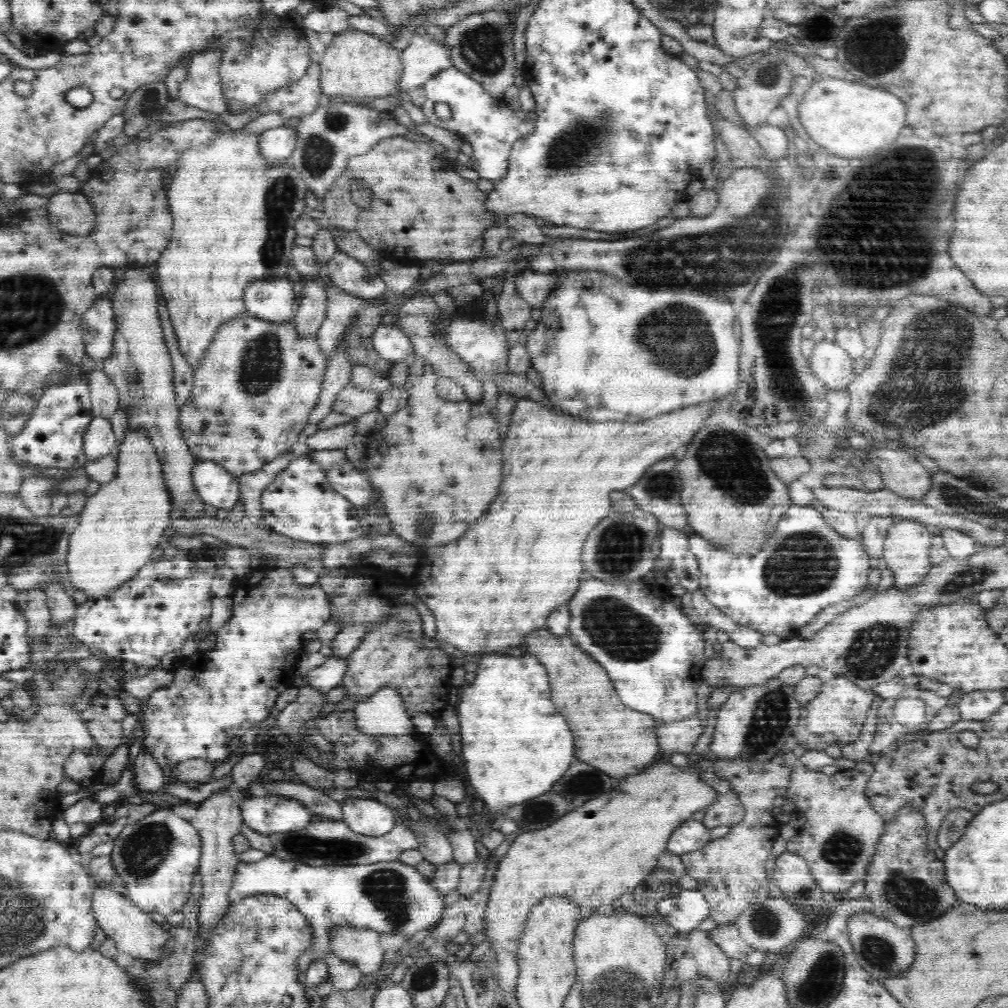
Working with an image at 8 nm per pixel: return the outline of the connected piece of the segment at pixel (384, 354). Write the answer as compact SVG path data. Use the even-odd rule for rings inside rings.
M381 324L371 336L371 341L377 356L392 364L414 356L412 339L398 326Z

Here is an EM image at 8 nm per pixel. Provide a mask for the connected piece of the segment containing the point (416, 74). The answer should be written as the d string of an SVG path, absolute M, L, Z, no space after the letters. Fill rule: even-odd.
M425 34L412 36L410 44L401 52L404 70L398 83L399 90L422 88L437 73L453 67L449 48Z

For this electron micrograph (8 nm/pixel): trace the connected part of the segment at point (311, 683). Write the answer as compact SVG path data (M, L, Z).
M334 656L326 657L326 661L322 666L317 666L303 675L304 682L312 690L328 692L337 685L340 685L347 665L348 658L336 659Z

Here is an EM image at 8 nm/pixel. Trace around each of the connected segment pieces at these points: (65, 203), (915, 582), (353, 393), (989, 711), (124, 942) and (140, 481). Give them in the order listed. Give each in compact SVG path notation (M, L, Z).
M57 192L49 197L46 210L53 226L72 236L85 236L93 228L96 215L82 192Z
M904 518L894 520L886 536L883 545L884 556L882 556L887 563L887 568L894 573L894 590L907 593L911 588L923 584L933 567L929 556L932 537L930 528L919 521Z
M350 382L338 393L331 412L357 418L366 412L376 410L381 396L380 392L356 388Z
M1004 689L972 691L960 698L958 710L964 720L986 720L990 718L1004 703Z
M93 887L92 906L97 924L116 943L119 952L144 960L160 960L164 956L164 948L170 938L168 932L162 930L162 924L154 922L149 913L141 910L125 895Z
M148 429L140 432L124 434L121 440L120 456L118 456L118 474L108 483L102 484L99 490L88 498L82 512L78 515L78 528L70 535L70 546L66 554L68 581L76 592L84 592L88 598L100 592L112 592L117 586L125 584L137 576L138 570L152 562L158 555L163 538L171 522L171 511L174 506L166 479L164 479L163 464L160 455L150 439Z

